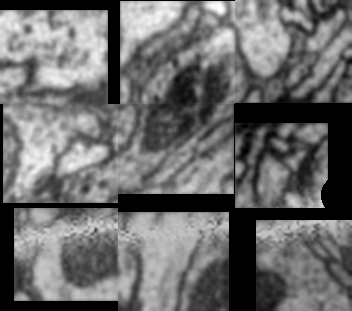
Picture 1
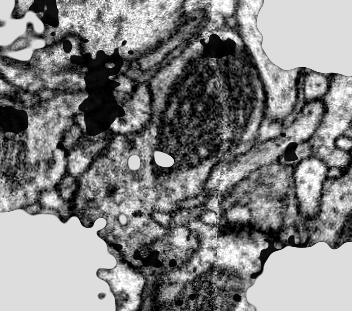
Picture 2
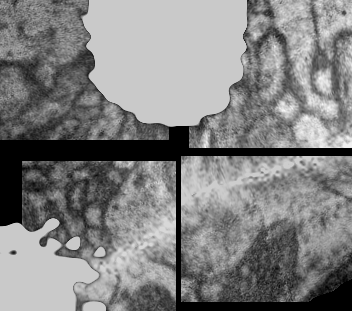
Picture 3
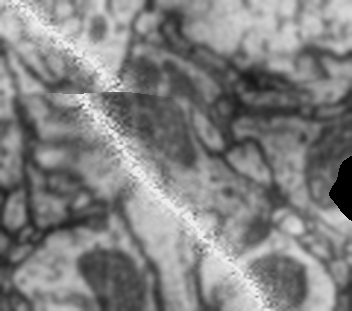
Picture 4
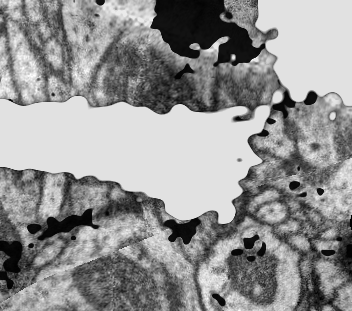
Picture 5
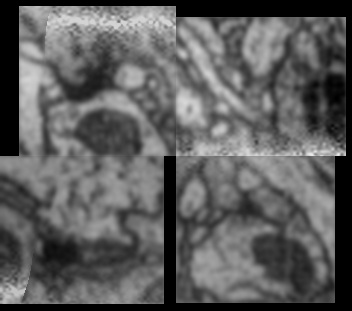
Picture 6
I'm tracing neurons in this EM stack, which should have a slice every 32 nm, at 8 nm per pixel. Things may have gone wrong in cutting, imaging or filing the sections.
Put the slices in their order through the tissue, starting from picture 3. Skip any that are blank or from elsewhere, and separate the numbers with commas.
3, 2, 5, 4, 1, 6

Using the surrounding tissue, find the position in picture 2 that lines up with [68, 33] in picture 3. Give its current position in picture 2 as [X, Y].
[133, 28]

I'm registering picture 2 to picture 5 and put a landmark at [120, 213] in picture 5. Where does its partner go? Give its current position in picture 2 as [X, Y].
[240, 237]

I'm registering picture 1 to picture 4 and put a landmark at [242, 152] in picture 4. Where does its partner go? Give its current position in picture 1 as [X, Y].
[89, 144]

